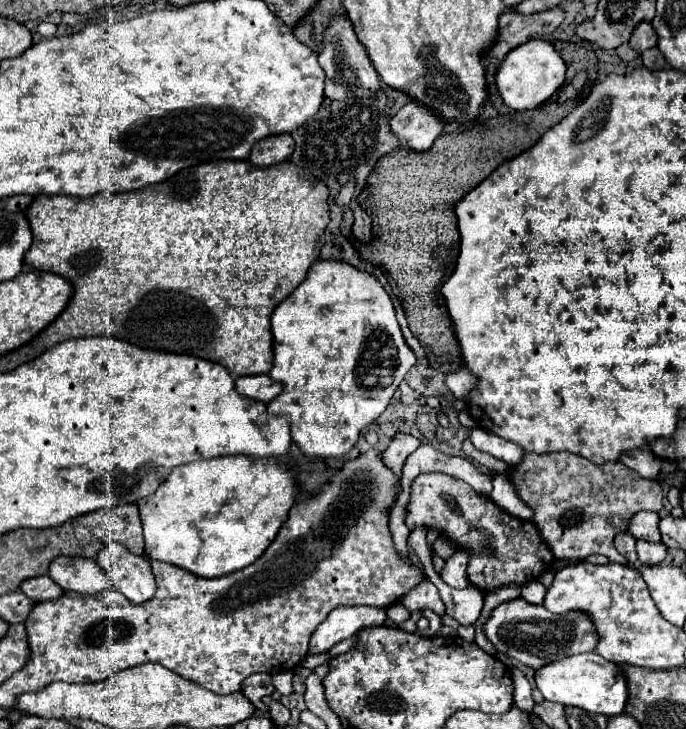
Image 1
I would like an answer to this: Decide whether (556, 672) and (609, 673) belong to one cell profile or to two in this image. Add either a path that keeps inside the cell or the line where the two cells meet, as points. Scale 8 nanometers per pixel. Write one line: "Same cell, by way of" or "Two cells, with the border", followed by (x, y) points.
Same cell, by way of (596, 668)

